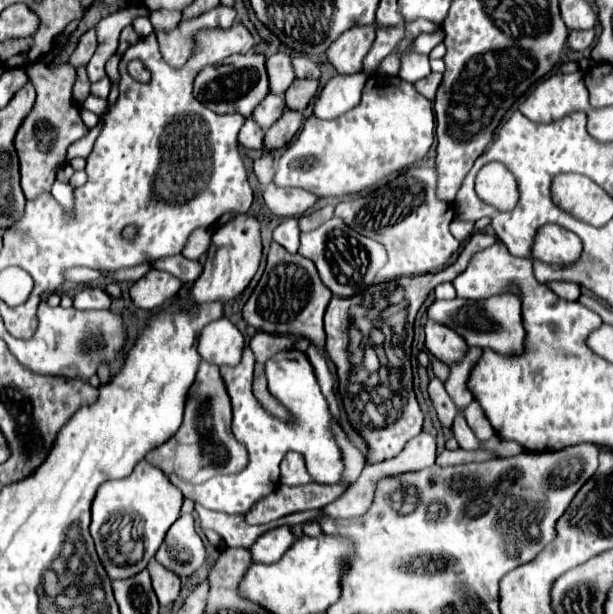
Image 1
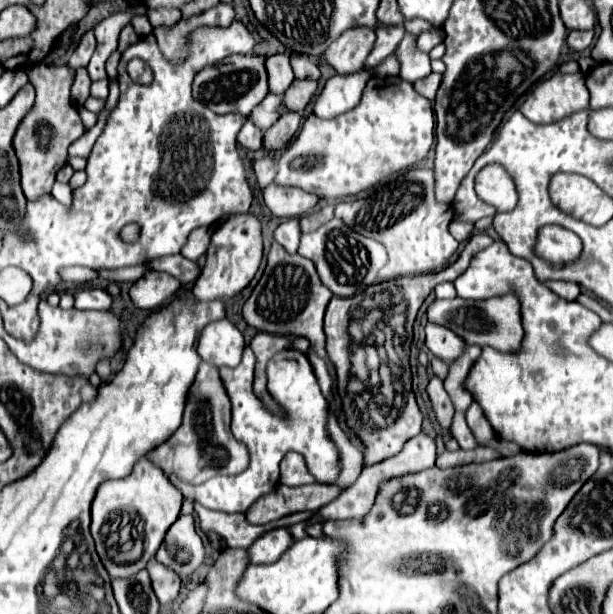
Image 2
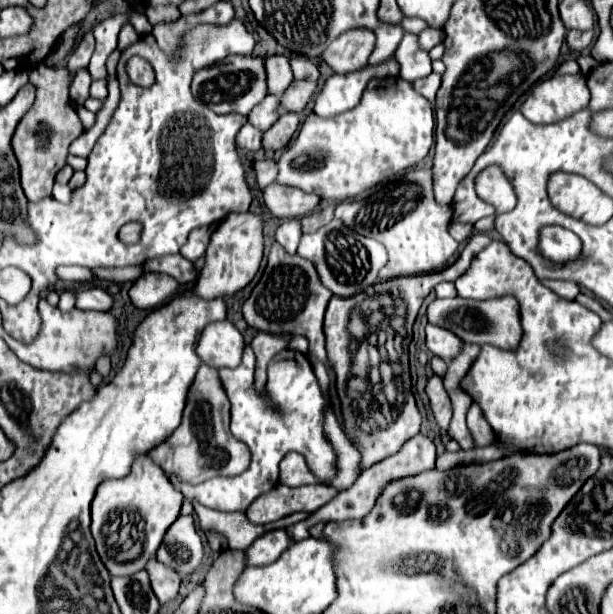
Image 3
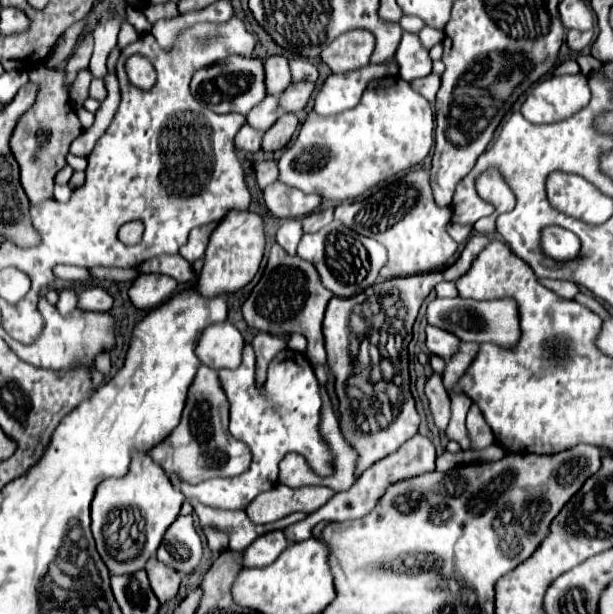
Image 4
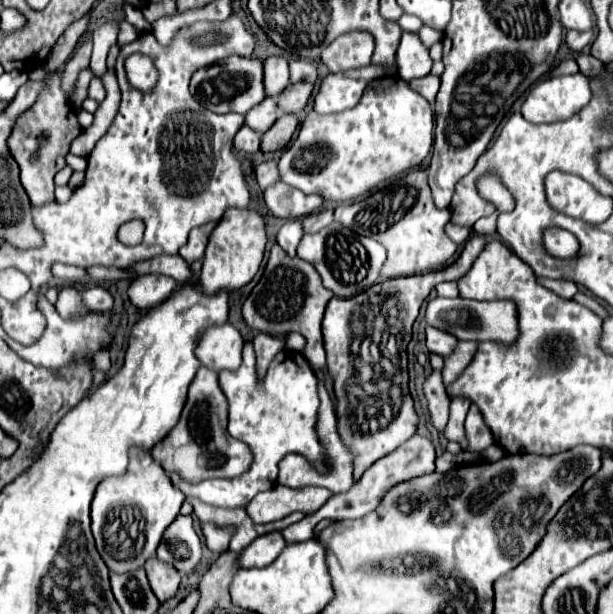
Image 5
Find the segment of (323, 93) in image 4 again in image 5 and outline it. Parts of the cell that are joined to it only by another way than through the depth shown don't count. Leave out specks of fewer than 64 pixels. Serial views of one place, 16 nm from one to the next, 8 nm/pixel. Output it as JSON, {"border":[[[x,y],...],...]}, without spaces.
{"border":[[[370,64],[356,70],[346,70],[338,74],[328,74],[320,90],[314,98],[314,110],[318,114],[334,114],[348,108],[354,108],[366,88],[366,84],[378,76],[382,76],[384,70]]]}

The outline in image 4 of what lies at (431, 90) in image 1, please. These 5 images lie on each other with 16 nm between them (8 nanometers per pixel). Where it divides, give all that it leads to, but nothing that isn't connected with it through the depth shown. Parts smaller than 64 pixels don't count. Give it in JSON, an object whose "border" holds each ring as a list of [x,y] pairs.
{"border":[[[428,74],[428,76],[424,76],[424,78],[412,80],[410,84],[412,84],[412,88],[414,88],[416,92],[420,92],[428,102],[434,102],[436,92],[438,92],[438,88],[440,88],[440,76]]]}

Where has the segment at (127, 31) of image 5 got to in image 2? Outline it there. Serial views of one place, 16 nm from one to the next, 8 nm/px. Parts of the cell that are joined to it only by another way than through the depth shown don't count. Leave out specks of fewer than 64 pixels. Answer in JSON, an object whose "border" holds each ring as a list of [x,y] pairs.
{"border":[[[126,24],[124,28],[122,28],[122,32],[120,32],[120,40],[118,40],[118,50],[120,52],[124,52],[130,44],[134,44],[134,42],[138,42],[138,34],[134,32],[134,28],[130,26],[130,24]]]}

